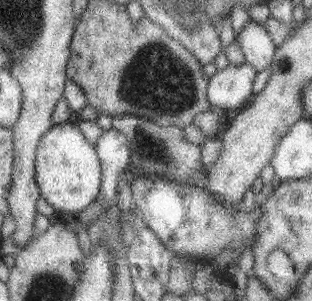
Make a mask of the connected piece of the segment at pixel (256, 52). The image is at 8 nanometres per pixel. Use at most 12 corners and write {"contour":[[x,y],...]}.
{"contour":[[249,21],[234,37],[244,64],[262,71],[276,46],[265,25]]}

